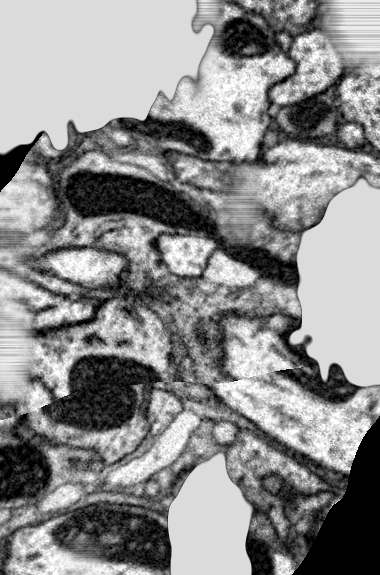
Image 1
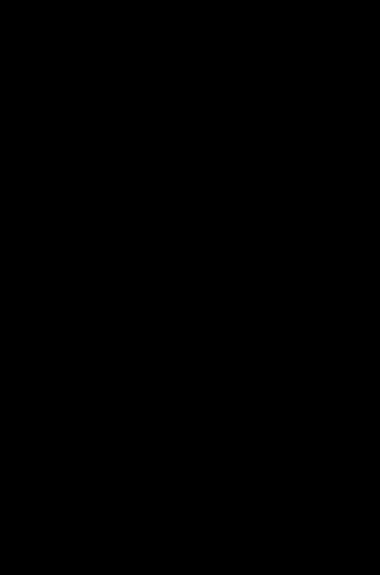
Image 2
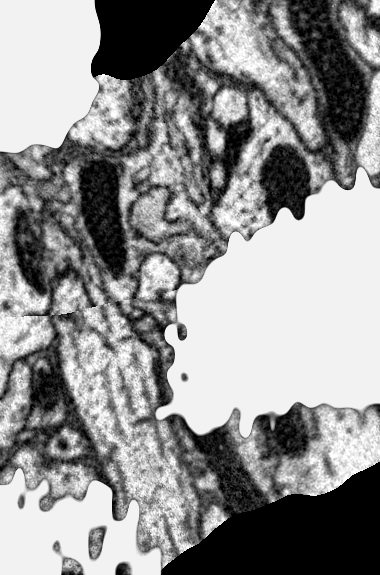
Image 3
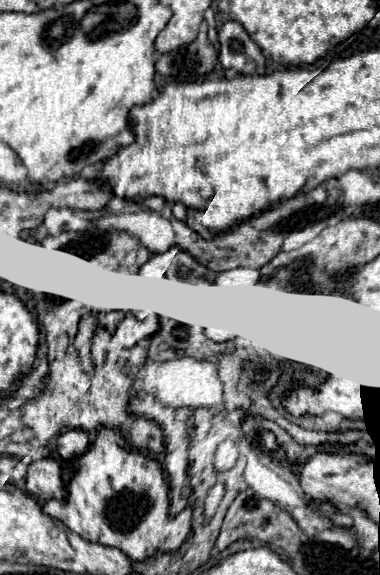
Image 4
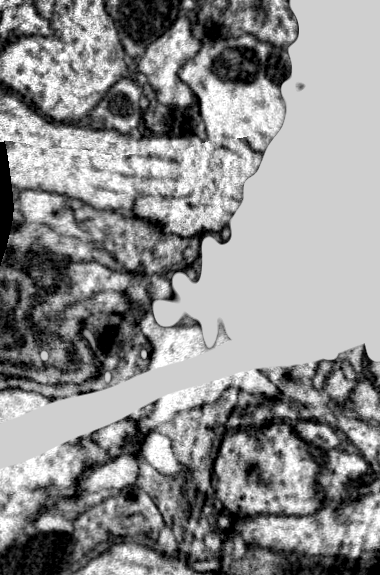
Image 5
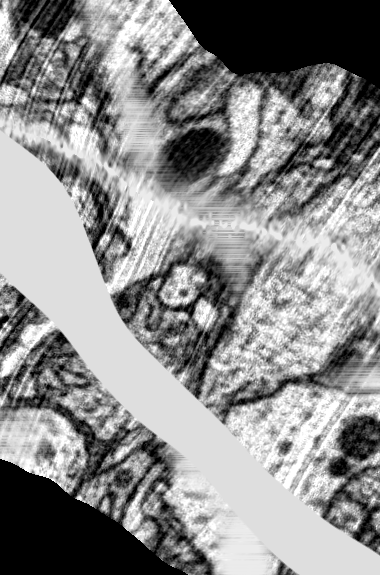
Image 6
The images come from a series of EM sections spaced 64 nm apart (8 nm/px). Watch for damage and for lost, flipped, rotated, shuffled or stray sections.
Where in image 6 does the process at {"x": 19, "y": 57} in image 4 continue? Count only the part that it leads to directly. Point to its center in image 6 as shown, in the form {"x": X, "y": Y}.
{"x": 290, "y": 455}

